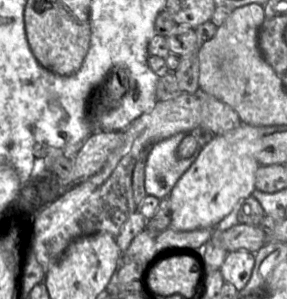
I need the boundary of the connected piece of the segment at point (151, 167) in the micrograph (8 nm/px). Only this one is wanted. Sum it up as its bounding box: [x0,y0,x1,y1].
[145,132,203,200]

